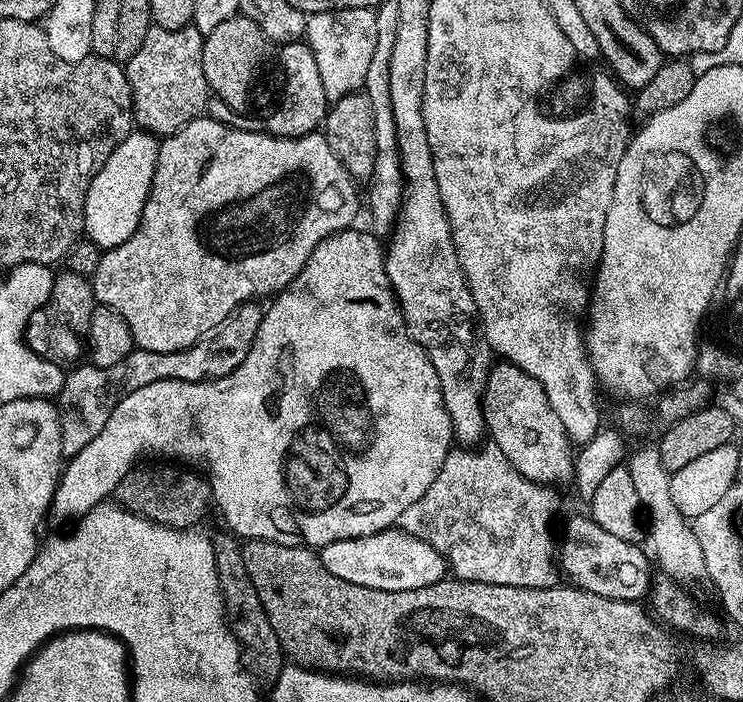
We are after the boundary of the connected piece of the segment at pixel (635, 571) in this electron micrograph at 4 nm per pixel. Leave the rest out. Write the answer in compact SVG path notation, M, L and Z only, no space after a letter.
M591 515L572 516L564 528L564 541L561 539L558 544L558 564L563 575L565 572L577 588L602 598L640 602L643 596L645 599L649 595L654 583L653 561L642 549L640 544L631 544L626 538L617 538L615 534L602 530Z

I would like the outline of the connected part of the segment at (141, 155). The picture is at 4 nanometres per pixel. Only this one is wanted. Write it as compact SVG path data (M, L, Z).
M133 130L125 140L118 142L110 158L102 162L98 174L92 176L86 194L83 235L88 242L96 244L101 250L107 250L122 246L122 242L134 234L152 189L159 149L160 140L151 132Z

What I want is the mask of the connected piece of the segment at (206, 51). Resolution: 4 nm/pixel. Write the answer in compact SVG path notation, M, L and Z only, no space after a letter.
M239 14L234 18L226 18L226 22L210 30L202 46L202 70L206 74L209 93L215 99L226 102L226 106L236 113L247 113L250 104L248 91L257 73L256 64L269 47L270 41L262 34L262 30L258 30L258 22Z

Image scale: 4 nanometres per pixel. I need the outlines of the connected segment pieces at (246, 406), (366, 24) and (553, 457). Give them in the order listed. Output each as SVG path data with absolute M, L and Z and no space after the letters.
M346 228L343 232L335 232L333 236L327 236L325 240L318 242L318 246L314 246L314 254L306 258L306 266L302 266L294 282L271 297L269 304L272 305L264 308L262 326L258 326L254 346L250 346L250 354L242 358L242 366L217 380L159 380L126 394L126 398L122 398L122 402L114 406L114 414L106 418L106 426L102 426L102 431L63 465L52 499L51 515L56 515L60 520L75 521L85 516L94 506L105 503L115 493L127 472L137 467L139 460L136 459L139 456L169 456L169 461L191 466L206 474L215 507L220 507L225 522L229 524L227 527L245 541L269 540L282 546L319 550L330 542L362 538L393 527L399 521L402 510L407 510L413 502L418 502L418 498L426 494L430 482L438 478L438 470L442 470L446 454L454 447L452 419L450 414L446 414L446 406L442 402L438 374L426 350L422 350L422 346L418 346L416 339L408 333L404 315L400 312L400 305L396 303L396 293L392 291L384 269L385 245L381 241L379 244L371 231L359 232L358 228Z
M335 8L329 12L313 12L308 16L308 25L304 31L306 42L310 46L310 50L314 52L314 59L318 62L318 71L322 77L322 90L326 92L326 98L329 102L338 98L346 98L346 94L361 91L366 82L366 74L370 67L370 58L374 58L374 45L378 42L378 22L376 21L376 13L371 8Z
M496 362L489 367L488 381L486 382L486 390L484 391L484 426L487 435L490 437L491 443L498 446L498 450L502 450L502 454L506 454L506 458L510 458L510 466L514 466L514 470L518 470L518 474L522 474L526 478L530 478L536 484L546 484L549 486L557 486L565 480L571 481L572 466L574 463L574 444L569 440L568 432L562 426L562 422L558 418L558 414L554 414L554 406L550 406L550 398L546 398L546 390L542 390L542 382L538 382L538 378L534 378L530 374L526 374L526 370L522 370L518 366L507 362Z

